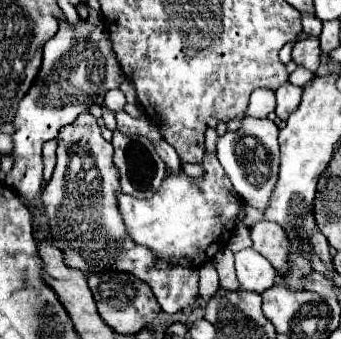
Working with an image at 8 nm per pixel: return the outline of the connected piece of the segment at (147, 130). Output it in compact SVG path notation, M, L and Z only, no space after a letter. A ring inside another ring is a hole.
M124 110L115 114L117 130L125 135L148 136L152 142L162 142L162 132L148 118L132 118Z

